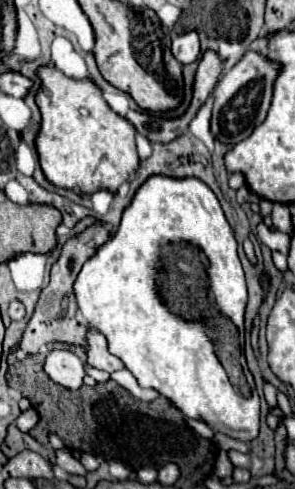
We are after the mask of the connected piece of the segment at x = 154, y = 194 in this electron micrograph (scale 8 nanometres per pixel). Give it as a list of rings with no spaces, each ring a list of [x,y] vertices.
[[[162,175],[150,177],[134,195],[132,205],[126,207],[122,215],[120,229],[108,243],[104,243],[98,253],[88,259],[74,283],[74,293],[78,299],[78,307],[90,327],[98,329],[108,339],[108,349],[120,357],[126,369],[136,377],[140,387],[156,389],[162,397],[166,397],[176,409],[180,409],[188,419],[204,421],[212,429],[240,439],[252,441],[260,431],[260,397],[256,393],[255,382],[248,369],[244,369],[252,395],[242,397],[240,391],[234,389],[230,377],[216,355],[216,347],[212,341],[212,329],[206,321],[184,321],[176,317],[164,301],[160,301],[160,293],[156,293],[156,269],[160,269],[160,245],[168,245],[168,241],[192,241],[192,245],[200,245],[204,249],[204,257],[208,257],[208,297],[212,297],[212,305],[244,335],[244,313],[248,303],[246,279],[242,271],[242,263],[238,259],[238,243],[234,239],[234,231],[228,225],[224,211],[212,193],[212,189],[200,179],[170,179]]]

